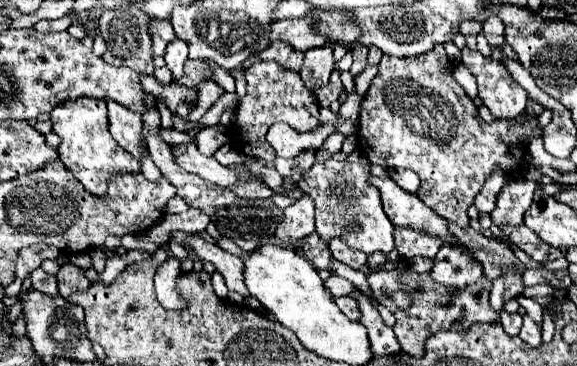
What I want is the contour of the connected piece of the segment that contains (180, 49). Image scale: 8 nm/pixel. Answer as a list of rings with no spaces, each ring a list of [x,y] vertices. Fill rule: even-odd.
[[[175,38],[171,44],[167,44],[165,62],[169,70],[173,72],[173,78],[179,78],[183,74],[183,62],[187,60],[187,44],[179,38]]]

